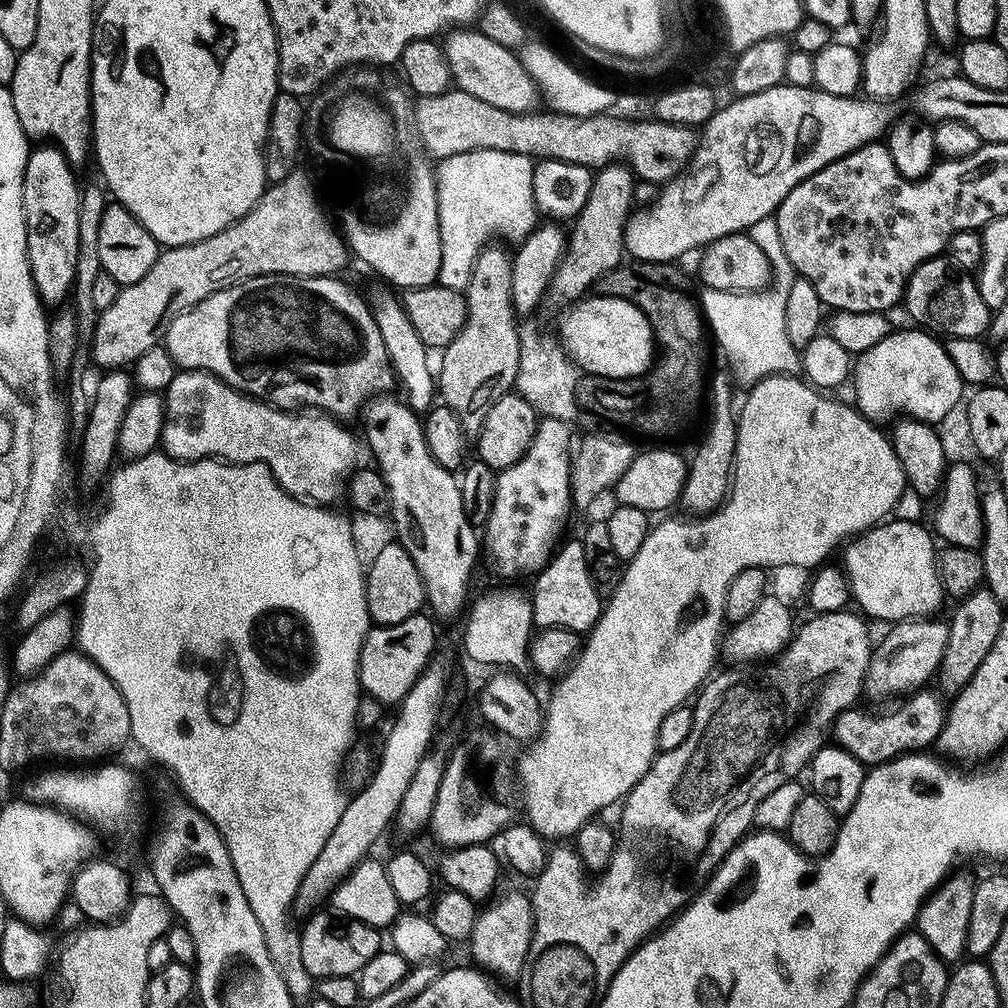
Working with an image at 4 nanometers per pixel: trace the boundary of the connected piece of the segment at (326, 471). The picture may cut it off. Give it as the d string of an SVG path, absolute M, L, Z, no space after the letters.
M180 370L175 373L175 376L173 380L170 382L168 388L163 393L164 397L164 425L162 426L162 434L160 435L160 448L162 449L164 455L172 457L174 460L182 460L182 461L189 461L189 460L206 460L209 458L215 458L218 460L223 460L229 464L265 464L267 468L269 468L272 472L272 476L274 479L277 480L278 483L280 483L280 489L284 492L289 492L290 495L296 497L298 500L303 501L311 501L311 503L317 505L317 506L332 506L332 503L335 502L336 499L339 498L340 495L345 495L346 492L346 481L351 477L354 469L357 467L358 461L356 461L356 440L354 437L351 436L350 433L347 432L346 429L343 428L341 421L339 419L333 418L319 410L285 410L282 408L274 408L271 404L257 398L254 396L245 396L244 393L239 392L238 389L232 388L230 385L228 385L226 382L222 382L217 378L216 376L210 375L209 372L193 372L191 370Z

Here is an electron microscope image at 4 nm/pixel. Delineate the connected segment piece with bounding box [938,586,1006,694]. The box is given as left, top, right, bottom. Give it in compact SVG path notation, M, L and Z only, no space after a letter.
M986 586L977 588L957 604L960 605L953 610L952 620L947 621L949 641L946 642L945 654L938 671L938 680L940 678L952 694L965 688L978 666L982 666L982 658L990 654L990 646L994 646L1002 630L1002 622L1006 619L1005 605L1000 604L998 598Z

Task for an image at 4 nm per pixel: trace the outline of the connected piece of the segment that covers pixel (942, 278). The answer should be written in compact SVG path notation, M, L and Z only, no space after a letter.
M947 258L927 260L912 271L908 287L904 289L902 304L908 307L914 319L921 320L920 324L925 329L944 332L945 337L954 339L983 337L989 331L993 315L986 302L982 302L979 283Z

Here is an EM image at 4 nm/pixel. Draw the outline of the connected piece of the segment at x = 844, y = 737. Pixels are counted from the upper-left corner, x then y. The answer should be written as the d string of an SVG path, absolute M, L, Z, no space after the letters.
M916 690L901 699L897 708L885 712L863 712L860 706L847 708L830 725L830 736L835 743L846 749L865 766L885 764L901 754L911 754L917 750L928 750L937 743L944 725L946 704L940 701L936 692Z

